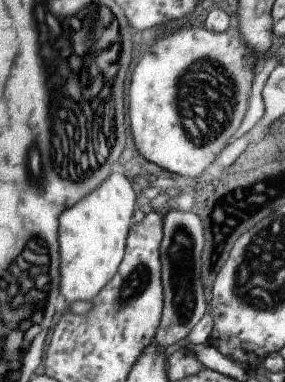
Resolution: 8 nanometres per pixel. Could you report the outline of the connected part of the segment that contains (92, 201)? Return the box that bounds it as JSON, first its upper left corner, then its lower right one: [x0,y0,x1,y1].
[59,174,136,304]

